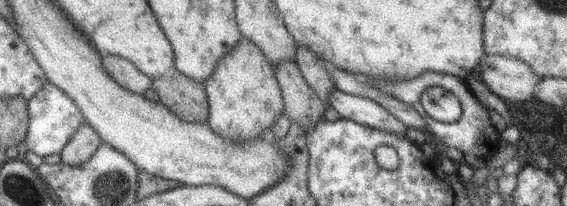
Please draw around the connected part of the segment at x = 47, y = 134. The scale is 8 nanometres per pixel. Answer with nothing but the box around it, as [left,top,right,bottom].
[25,81,87,157]

